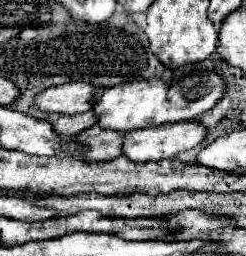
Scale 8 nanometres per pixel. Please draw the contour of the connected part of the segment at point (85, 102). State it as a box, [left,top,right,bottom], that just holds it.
[33,83,95,113]

